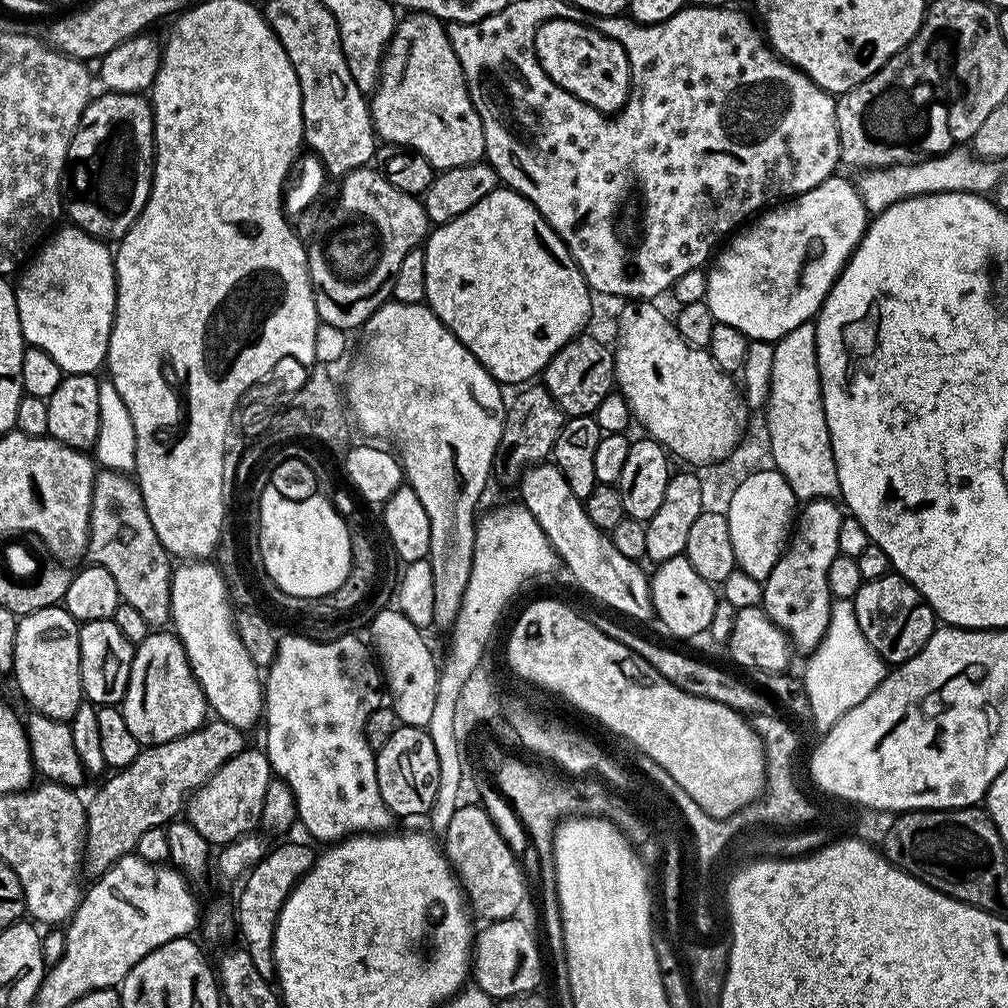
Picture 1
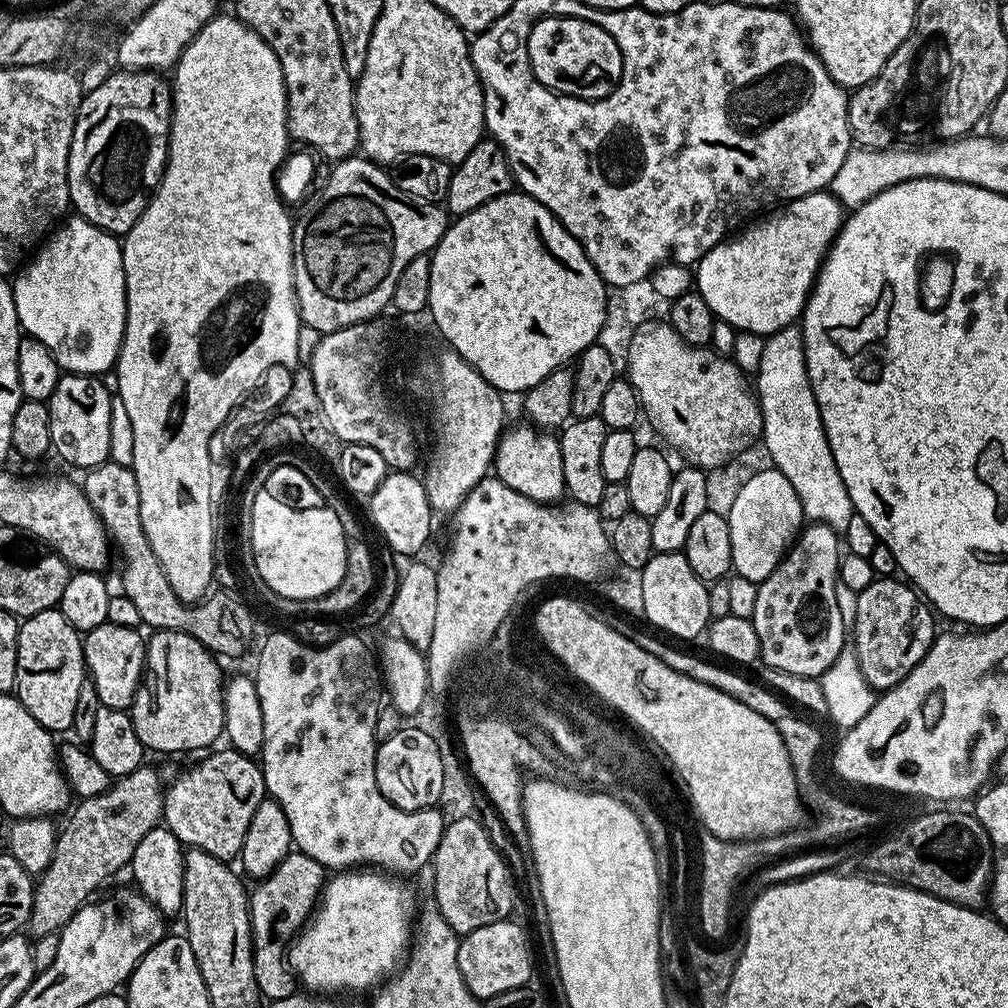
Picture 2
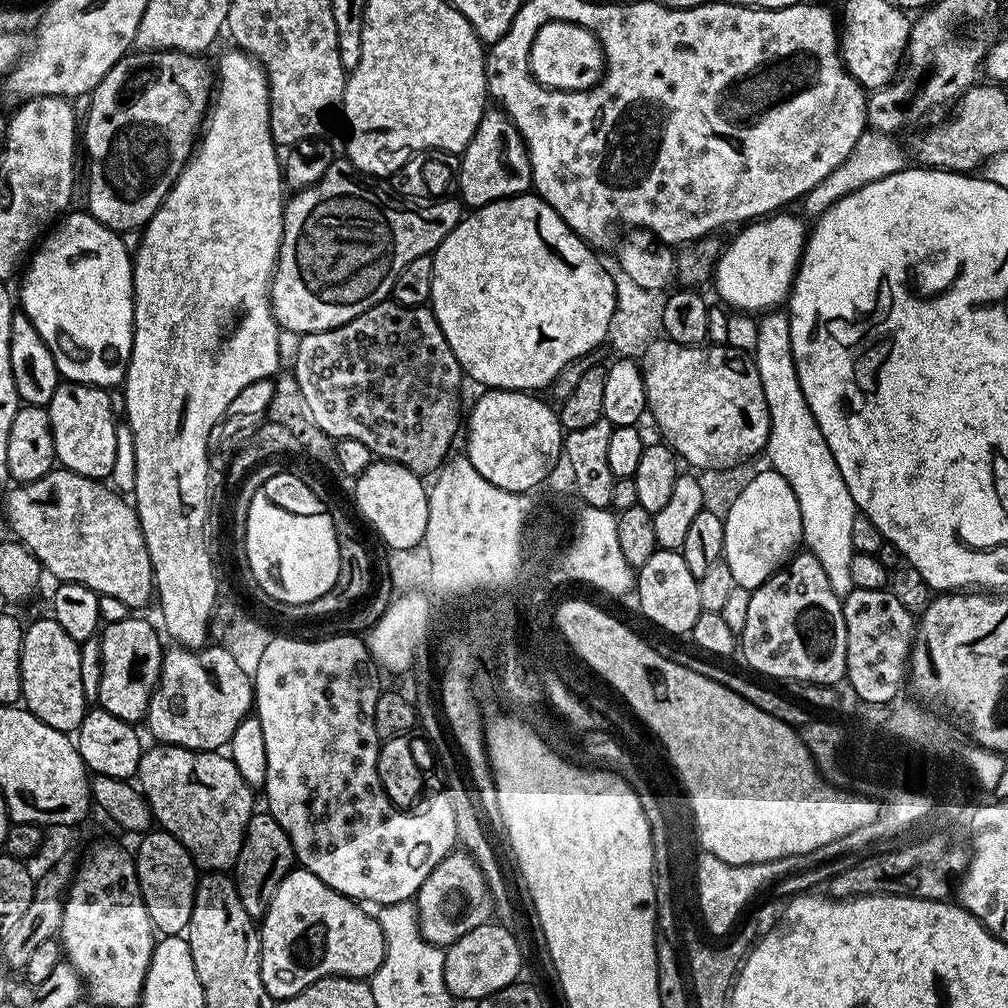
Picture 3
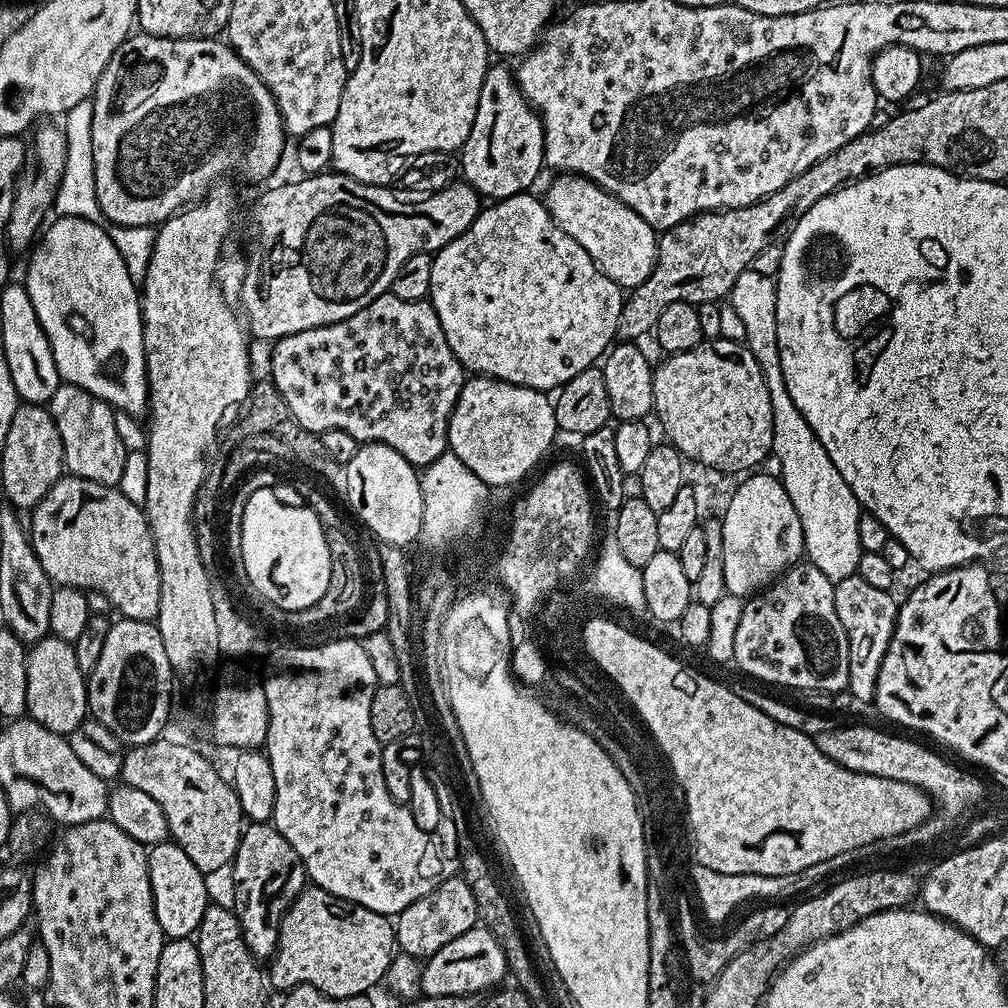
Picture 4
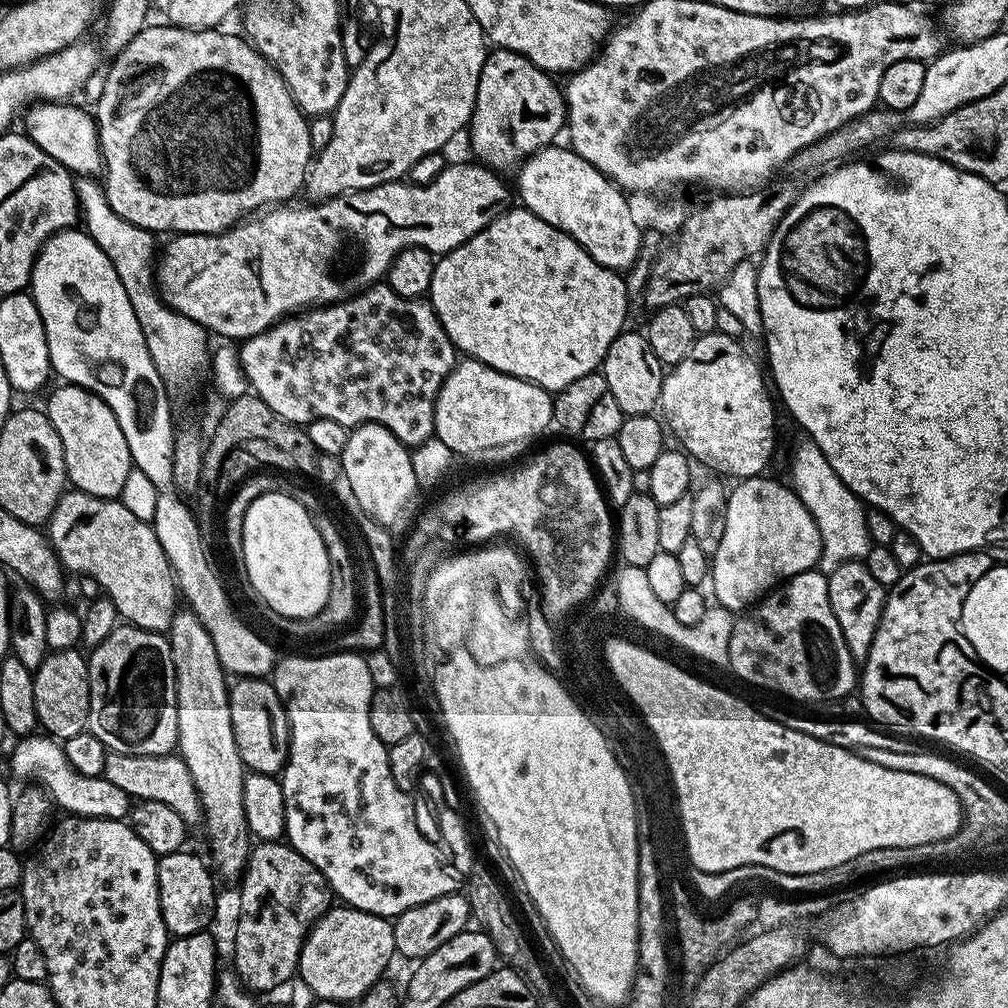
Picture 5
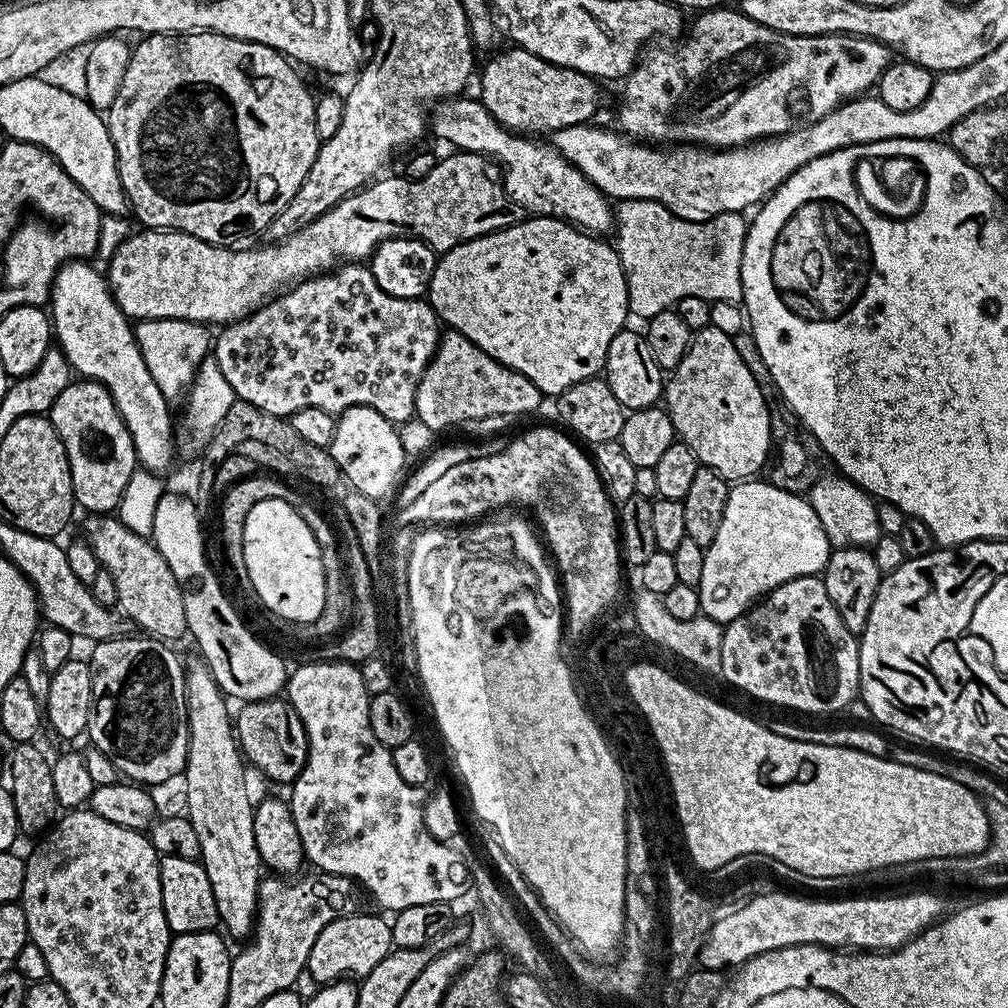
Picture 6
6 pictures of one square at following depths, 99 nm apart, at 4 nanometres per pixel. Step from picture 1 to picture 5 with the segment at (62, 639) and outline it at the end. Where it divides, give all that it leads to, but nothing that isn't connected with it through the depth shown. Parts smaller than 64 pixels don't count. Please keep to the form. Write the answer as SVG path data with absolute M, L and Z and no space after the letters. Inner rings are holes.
M67 648L61 652L49 651L41 665L32 673L34 678L34 710L39 727L47 735L63 742L74 738L74 734L85 731L90 710L90 686L88 685L88 661L83 651Z

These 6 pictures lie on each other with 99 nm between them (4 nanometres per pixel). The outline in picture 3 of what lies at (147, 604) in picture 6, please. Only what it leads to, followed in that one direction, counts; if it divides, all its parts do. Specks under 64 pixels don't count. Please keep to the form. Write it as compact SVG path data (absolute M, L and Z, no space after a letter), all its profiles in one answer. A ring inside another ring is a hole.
M54 468L34 483L15 485L6 493L12 533L59 583L82 584L97 595L117 598L129 610L140 610L155 593L153 566L135 507L103 481L88 479L68 469Z

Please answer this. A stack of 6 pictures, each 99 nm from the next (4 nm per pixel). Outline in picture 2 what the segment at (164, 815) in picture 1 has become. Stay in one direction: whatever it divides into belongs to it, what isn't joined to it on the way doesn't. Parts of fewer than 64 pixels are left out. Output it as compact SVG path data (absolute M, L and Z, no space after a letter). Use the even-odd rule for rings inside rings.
M142 766L129 776L119 777L102 794L83 797L80 805L67 813L68 821L64 828L62 824L56 837L52 861L34 884L32 913L26 925L33 937L59 933L76 911L93 899L92 892L98 891L115 872L123 868L125 871L131 865L138 842L161 823L166 784L148 767Z

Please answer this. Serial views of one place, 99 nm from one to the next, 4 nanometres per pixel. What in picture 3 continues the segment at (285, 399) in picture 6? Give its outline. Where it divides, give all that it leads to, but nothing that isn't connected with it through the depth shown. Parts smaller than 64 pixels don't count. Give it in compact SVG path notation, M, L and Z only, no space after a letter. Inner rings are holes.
M389 298L340 328L305 332L299 340L294 367L298 387L314 422L333 441L363 442L373 457L393 460L421 478L431 477L449 459L452 439L462 428L462 373L431 307L407 308Z

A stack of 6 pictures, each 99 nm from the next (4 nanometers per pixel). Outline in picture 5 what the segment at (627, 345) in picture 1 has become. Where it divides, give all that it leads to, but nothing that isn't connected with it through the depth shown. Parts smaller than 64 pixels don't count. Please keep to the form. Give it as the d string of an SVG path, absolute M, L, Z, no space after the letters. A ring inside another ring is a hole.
M717 331L697 336L690 354L667 369L658 405L659 411L664 411L662 420L667 431L671 435L673 432L681 444L677 445L691 459L702 461L709 470L724 478L761 475L764 467L771 462L772 451L776 448L776 412L768 397L769 385L765 373L764 376L760 373L759 366L748 357L747 350L740 343L737 337Z

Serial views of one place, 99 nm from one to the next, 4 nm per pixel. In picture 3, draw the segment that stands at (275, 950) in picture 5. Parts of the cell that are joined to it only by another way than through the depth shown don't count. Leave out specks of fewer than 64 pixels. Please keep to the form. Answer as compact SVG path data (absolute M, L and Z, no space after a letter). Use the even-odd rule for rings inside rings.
M266 810L257 811L244 831L244 845L234 869L236 889L242 898L242 906L246 906L246 914L254 918L263 917L270 906L270 898L274 898L274 890L278 890L278 882L282 882L293 867L294 853L286 830L282 830L282 826L278 826L276 819Z

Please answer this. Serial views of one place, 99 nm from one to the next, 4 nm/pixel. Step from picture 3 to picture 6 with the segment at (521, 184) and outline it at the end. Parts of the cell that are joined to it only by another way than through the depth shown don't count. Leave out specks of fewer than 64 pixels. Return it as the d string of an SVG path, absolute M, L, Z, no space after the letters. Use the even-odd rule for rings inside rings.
M512 46L509 52L496 56L484 68L480 76L480 93L478 99L486 106L486 110L496 119L502 127L517 134L551 134L559 128L574 126L575 124L589 123L592 115L600 108L600 88L593 77L579 72L563 68L557 64L546 62L538 58L538 54L530 54L526 50Z

